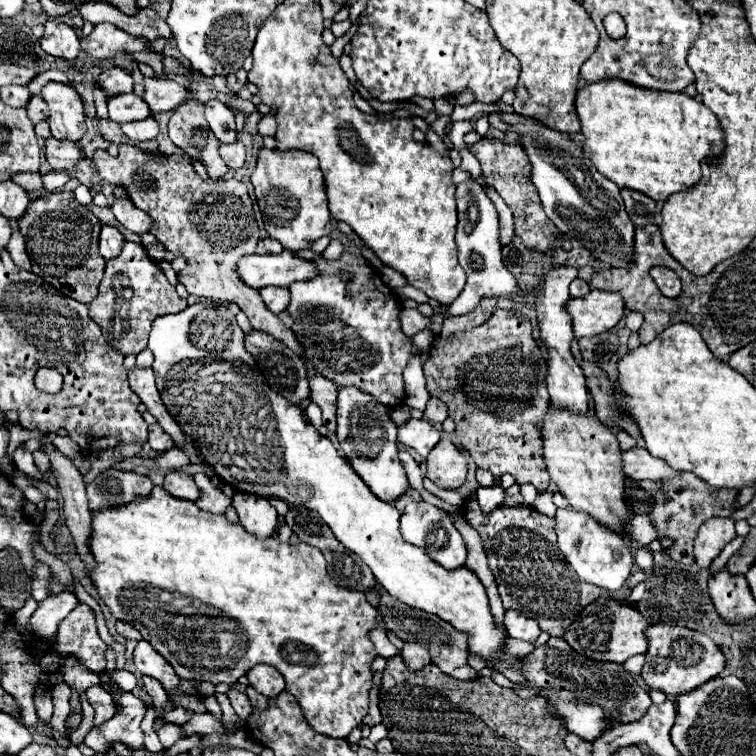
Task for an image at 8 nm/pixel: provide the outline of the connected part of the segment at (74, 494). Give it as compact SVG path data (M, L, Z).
M46 435L40 441L42 441L42 451L50 457L50 471L58 479L58 489L64 499L66 525L72 531L76 551L80 553L86 565L94 563L92 555L88 555L88 535L90 535L88 529L90 529L92 513L88 511L86 485L82 481L82 475L78 473L74 463L52 445L52 441Z

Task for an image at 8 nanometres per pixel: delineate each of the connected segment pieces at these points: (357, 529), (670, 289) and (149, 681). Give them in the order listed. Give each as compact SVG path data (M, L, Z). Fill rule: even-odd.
M204 301L204 303L188 305L188 307L186 307L184 311L180 311L180 313L172 313L172 315L158 317L158 319L154 319L154 323L152 323L148 349L150 349L152 355L154 355L152 371L154 371L154 375L156 375L156 387L158 387L160 395L162 395L162 401L164 401L164 405L168 407L170 415L180 423L182 431L184 431L184 433L194 441L194 445L198 447L200 457L202 457L208 465L212 465L212 469L216 471L216 475L218 475L224 483L232 485L234 489L238 489L238 491L242 491L242 493L254 493L254 495L260 495L260 497L278 497L278 499L286 501L290 507L302 505L302 507L308 507L308 509L318 511L320 517L326 521L326 525L328 525L328 527L332 529L332 533L336 535L336 539L338 539L344 547L348 547L350 551L354 551L354 553L372 569L376 581L378 581L394 599L400 599L402 603L406 603L406 605L410 605L410 607L416 607L416 609L420 609L420 611L426 611L426 613L430 613L430 615L436 615L436 617L440 617L440 619L452 623L458 631L468 631L468 633L470 633L468 645L470 645L470 653L472 653L472 655L482 655L482 657L486 657L486 659L488 659L488 665L494 667L494 669L498 669L498 671L502 671L512 683L522 683L524 687L528 687L526 681L520 677L520 671L518 671L518 657L514 657L514 655L504 655L504 653L502 653L502 647L504 647L504 633L502 633L500 629L496 629L496 625L494 625L494 621L492 621L492 613L490 613L490 609L488 609L488 597L486 597L486 591L484 591L480 579L478 579L472 571L468 571L466 567L460 567L460 569L454 569L454 571L446 571L444 567L440 567L438 563L434 563L420 547L410 545L410 543L406 543L406 541L402 539L402 535L400 535L400 531L398 531L400 511L398 511L394 505L380 501L380 499L362 483L362 479L360 479L360 477L356 475L356 471L346 463L346 459L340 457L340 453L336 451L336 447L332 445L332 441L330 441L328 437L320 435L318 429L316 429L310 421L306 421L302 405L288 403L288 399L284 399L282 395L274 393L274 391L268 387L264 375L262 375L260 369L256 367L256 361L252 359L252 355L248 355L248 351L246 351L246 347L244 347L244 337L246 337L244 331L238 327L236 317L230 313L230 309L228 309L226 305L206 303L206 301Z
M654 267L654 269L650 269L650 275L656 281L656 285L660 287L662 295L666 295L666 297L680 295L680 279L678 279L678 275L672 269Z
M142 677L142 687L152 695L156 711L164 713L164 709L168 707L168 693L164 691L164 687L156 679L152 679L152 677Z

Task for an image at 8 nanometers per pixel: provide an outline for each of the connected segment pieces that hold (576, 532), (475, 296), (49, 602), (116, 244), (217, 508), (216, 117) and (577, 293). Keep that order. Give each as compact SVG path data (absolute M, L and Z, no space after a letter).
M564 507L556 511L556 535L560 551L564 553L566 561L572 565L572 569L578 573L580 579L584 579L586 583L594 583L606 591L618 591L626 583L634 559L630 555L628 543L618 533L604 529L582 511Z
M468 179L456 187L456 205L458 205L458 231L456 231L456 245L458 245L458 259L462 269L468 275L464 291L458 295L454 303L446 307L442 313L446 317L466 315L478 307L482 297L508 297L516 305L524 303L524 293L518 287L516 277L504 267L500 257L500 241L498 241L498 213L492 201L486 197L482 185L474 179Z
M62 591L38 603L38 609L32 615L32 629L40 637L54 637L58 621L62 621L74 607L78 599L74 593Z
M102 225L102 233L100 233L100 255L104 259L114 259L120 255L124 245L124 237L122 233L112 227L112 225Z
M196 473L194 475L194 481L196 485L202 489L202 497L196 501L196 505L204 511L210 511L210 513L226 513L228 507L232 507L232 501L216 487L212 487L210 483L210 477L204 475L204 473Z
M212 99L206 103L206 119L208 119L208 125L214 131L214 135L220 139L220 143L230 143L230 141L238 139L234 115L218 99Z
M576 277L576 279L570 283L570 295L572 295L572 297L582 297L582 295L586 295L588 291L590 291L588 281L584 281L584 279L580 279L580 277Z

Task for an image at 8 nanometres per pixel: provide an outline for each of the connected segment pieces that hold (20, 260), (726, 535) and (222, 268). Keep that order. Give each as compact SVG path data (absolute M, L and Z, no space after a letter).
M18 227L14 229L12 239L10 239L10 243L6 245L6 249L8 249L8 253L12 255L12 259L14 259L14 263L16 263L18 267L22 267L22 269L30 269L30 267L32 267L32 265L30 265L30 259L28 259L28 253L26 253L26 247L24 247L24 237L20 235L20 229L18 229Z
M712 517L702 523L694 541L694 557L698 567L708 567L714 557L720 555L724 545L728 545L736 537L734 525L736 521L732 517Z
M124 143L120 147L118 157L110 157L102 149L94 151L92 163L106 183L114 187L122 185L132 203L154 219L150 233L156 235L168 251L186 257L188 267L178 273L178 279L184 283L188 293L222 303L236 303L248 315L256 331L272 335L274 339L286 343L292 351L302 355L292 331L286 329L272 311L268 311L268 307L260 299L260 291L244 285L236 271L236 263L244 255L254 253L260 239L252 201L242 181L220 179L208 183L200 179L192 163L182 155L152 157L138 145L130 143Z

